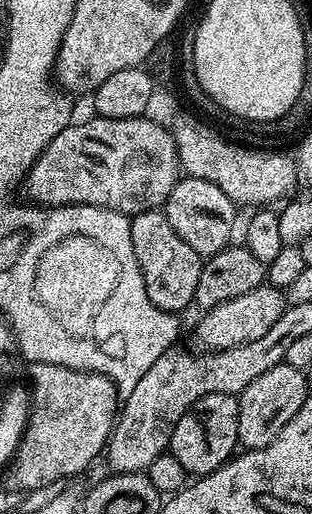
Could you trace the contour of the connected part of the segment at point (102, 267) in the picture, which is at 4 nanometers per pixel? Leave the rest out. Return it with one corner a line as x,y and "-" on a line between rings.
75,235
73,239
63,239
48,248
36,270
36,287
40,287
44,303
56,311
56,319
64,323
61,330
78,341
90,341
97,335
107,303
125,278
122,265
106,248
92,239

